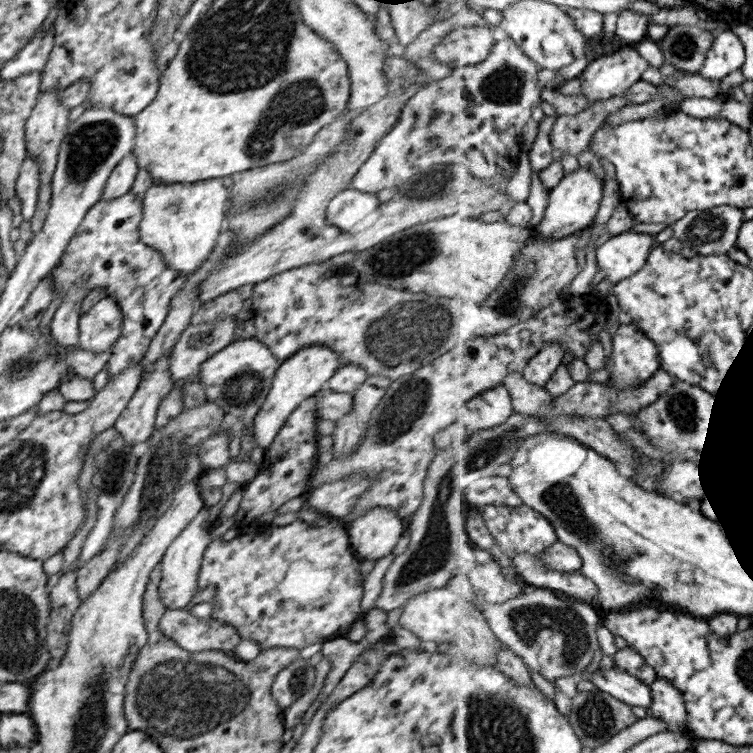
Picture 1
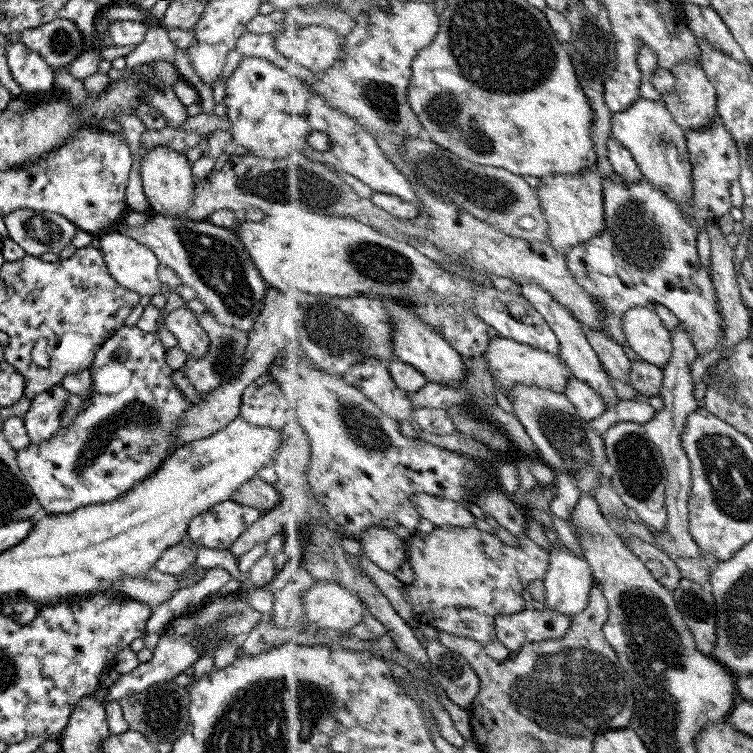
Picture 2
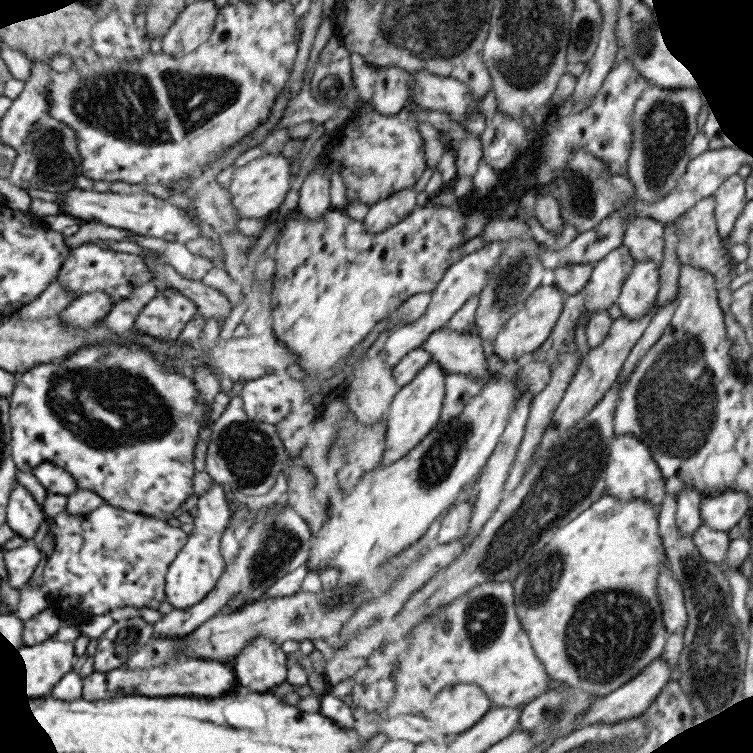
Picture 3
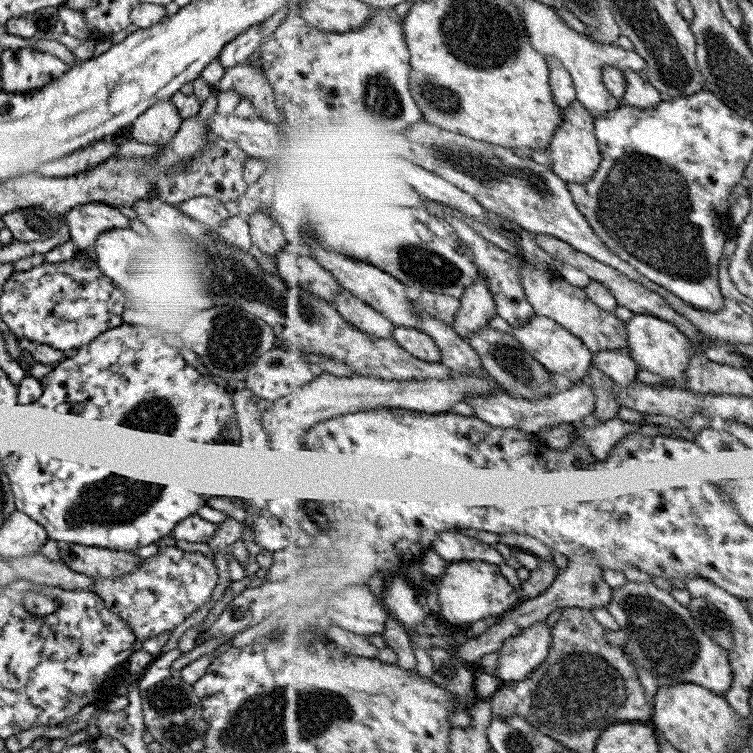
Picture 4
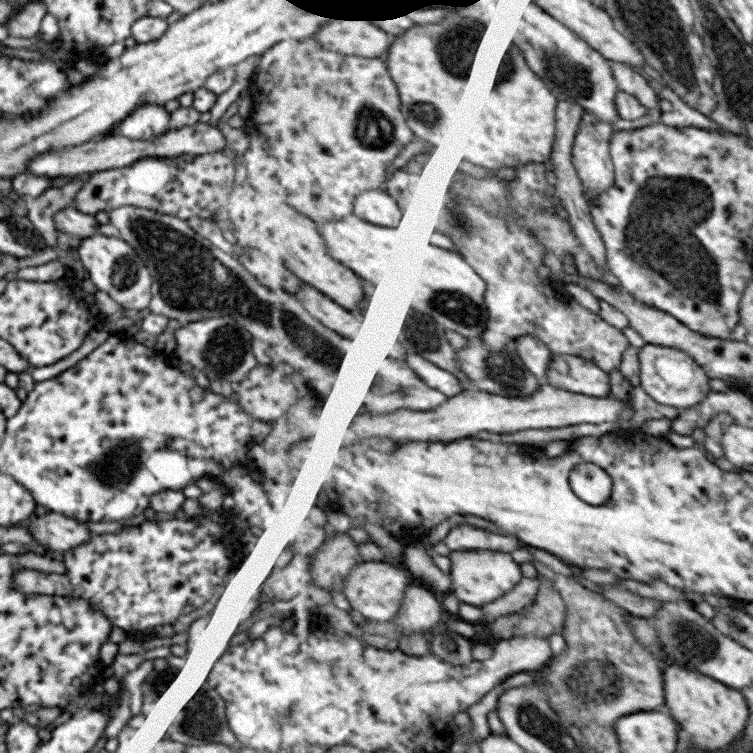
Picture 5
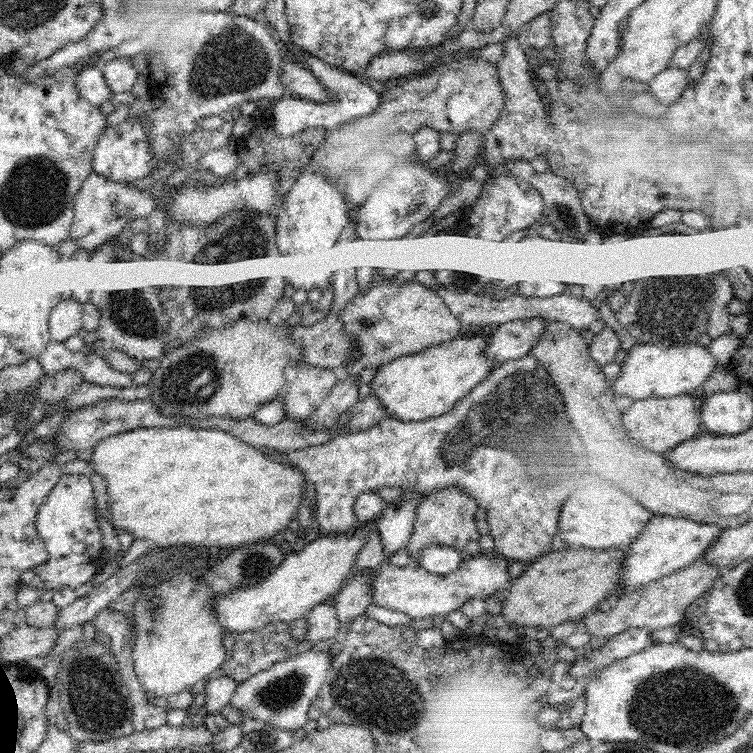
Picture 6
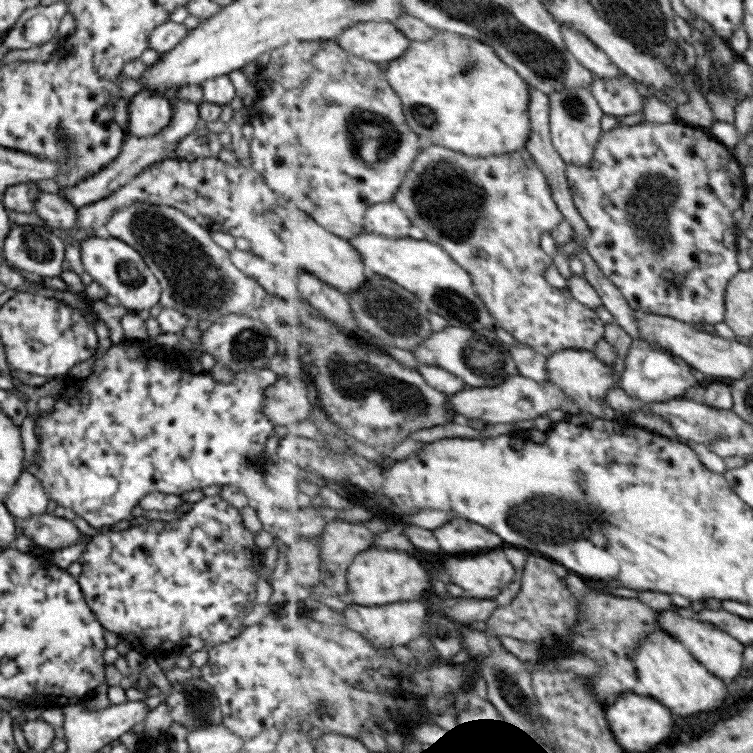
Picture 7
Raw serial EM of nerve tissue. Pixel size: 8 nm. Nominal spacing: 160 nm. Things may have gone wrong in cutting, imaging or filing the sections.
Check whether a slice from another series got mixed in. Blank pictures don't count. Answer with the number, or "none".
6

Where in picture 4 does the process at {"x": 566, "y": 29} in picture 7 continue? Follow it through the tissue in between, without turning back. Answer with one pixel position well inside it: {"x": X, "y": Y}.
{"x": 641, "y": 93}

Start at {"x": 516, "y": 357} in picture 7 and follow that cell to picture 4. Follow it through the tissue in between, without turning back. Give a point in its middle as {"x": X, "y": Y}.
{"x": 503, "y": 269}

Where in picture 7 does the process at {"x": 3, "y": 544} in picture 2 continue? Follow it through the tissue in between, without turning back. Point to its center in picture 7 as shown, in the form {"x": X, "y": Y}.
{"x": 26, "y": 498}

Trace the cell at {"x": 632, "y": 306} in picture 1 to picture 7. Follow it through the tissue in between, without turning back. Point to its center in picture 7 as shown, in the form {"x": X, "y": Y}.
{"x": 41, "y": 337}

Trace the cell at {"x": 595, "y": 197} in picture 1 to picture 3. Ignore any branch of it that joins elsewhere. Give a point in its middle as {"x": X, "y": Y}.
{"x": 260, "y": 665}

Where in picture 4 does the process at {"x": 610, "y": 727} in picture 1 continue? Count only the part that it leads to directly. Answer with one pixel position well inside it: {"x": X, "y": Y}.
{"x": 173, "y": 715}

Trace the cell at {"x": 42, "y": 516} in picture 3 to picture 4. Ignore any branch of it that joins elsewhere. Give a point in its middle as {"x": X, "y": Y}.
{"x": 1, "y": 394}

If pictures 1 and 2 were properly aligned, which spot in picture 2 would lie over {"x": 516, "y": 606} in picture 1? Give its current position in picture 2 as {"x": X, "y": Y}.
{"x": 236, "y": 606}

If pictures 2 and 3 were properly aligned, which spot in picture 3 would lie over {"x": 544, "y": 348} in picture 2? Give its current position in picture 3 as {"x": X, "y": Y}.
{"x": 541, "y": 336}

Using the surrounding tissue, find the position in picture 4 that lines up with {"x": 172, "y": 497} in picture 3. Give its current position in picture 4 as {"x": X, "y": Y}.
{"x": 143, "y": 330}

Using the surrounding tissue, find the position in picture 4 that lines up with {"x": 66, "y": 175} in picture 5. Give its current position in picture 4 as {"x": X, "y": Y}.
{"x": 77, "y": 166}

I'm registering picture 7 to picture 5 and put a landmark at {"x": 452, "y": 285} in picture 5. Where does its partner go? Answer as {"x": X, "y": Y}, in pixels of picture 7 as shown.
{"x": 438, "y": 278}

